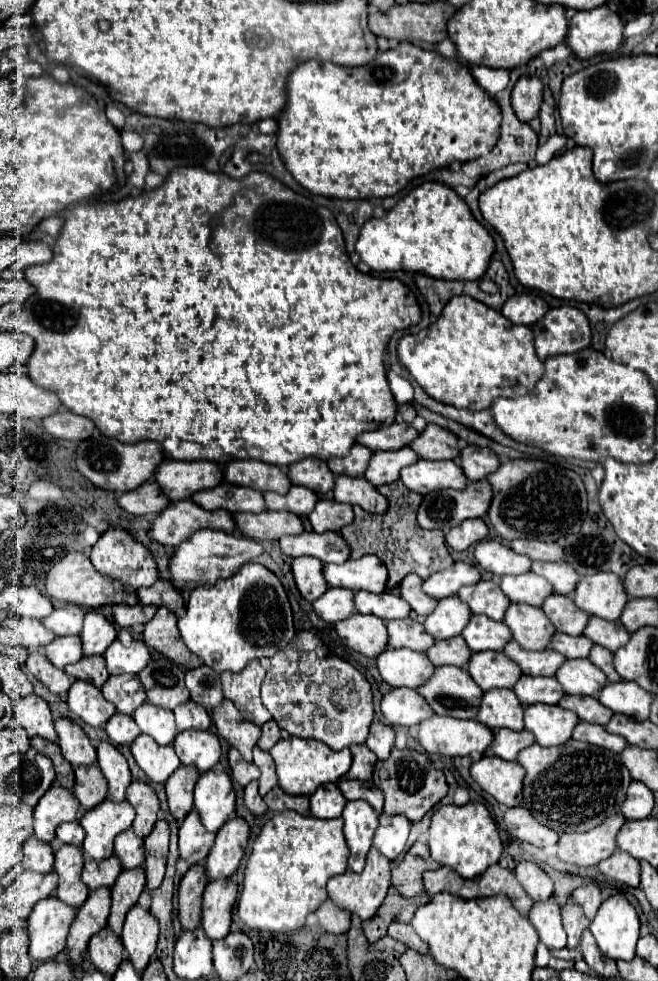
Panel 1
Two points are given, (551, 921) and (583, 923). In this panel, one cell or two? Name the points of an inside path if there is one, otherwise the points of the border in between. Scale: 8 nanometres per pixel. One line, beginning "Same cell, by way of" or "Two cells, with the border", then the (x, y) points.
Two cells, with the border (562, 908), (562, 925), (566, 932), (566, 946)

